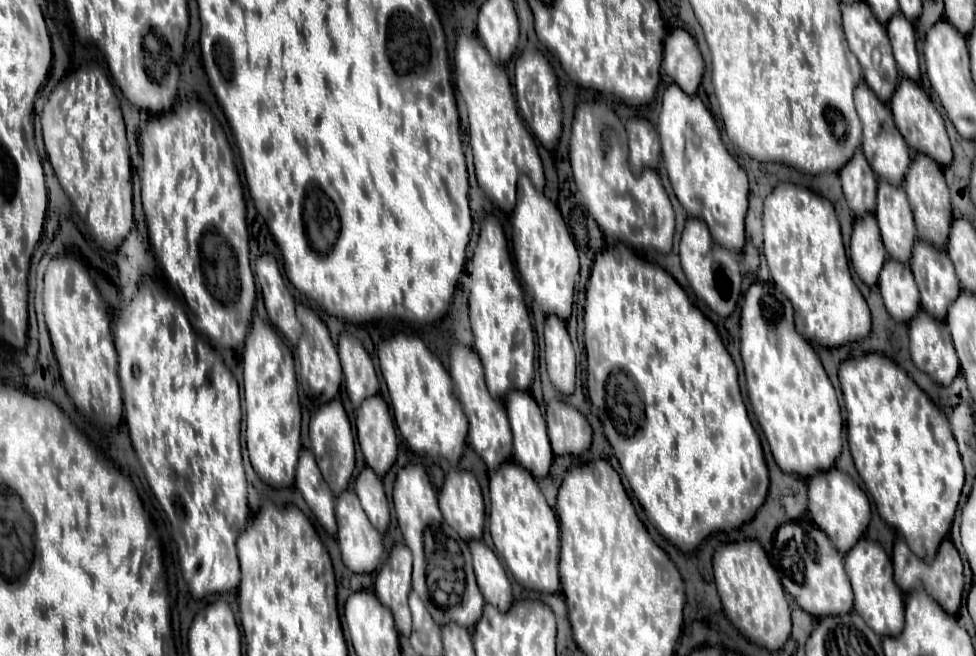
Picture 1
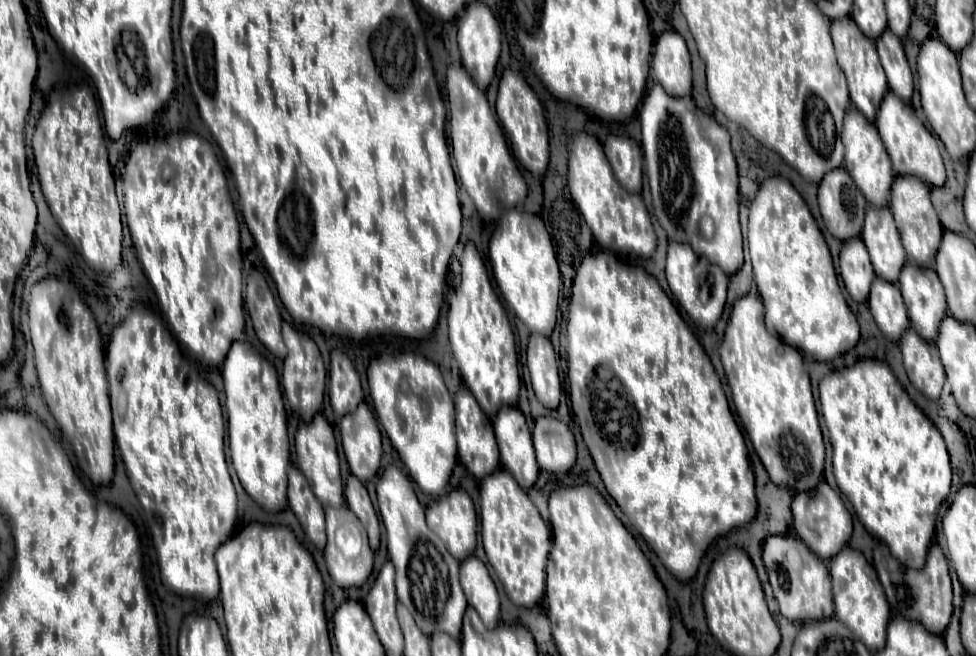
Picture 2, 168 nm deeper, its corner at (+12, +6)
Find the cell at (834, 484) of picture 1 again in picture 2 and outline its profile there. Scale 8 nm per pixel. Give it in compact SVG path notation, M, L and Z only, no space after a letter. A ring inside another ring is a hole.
M820 481L812 491L796 493L792 501L792 513L798 537L824 561L834 557L852 535L852 515L840 495L826 481Z

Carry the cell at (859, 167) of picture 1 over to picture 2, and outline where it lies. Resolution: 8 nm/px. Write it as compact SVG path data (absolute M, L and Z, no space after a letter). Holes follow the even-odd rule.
M844 167L824 175L818 189L818 203L824 223L834 237L846 241L848 237L860 235L866 199Z

